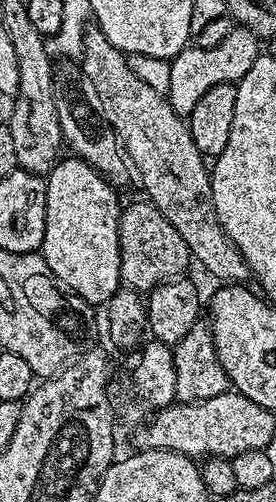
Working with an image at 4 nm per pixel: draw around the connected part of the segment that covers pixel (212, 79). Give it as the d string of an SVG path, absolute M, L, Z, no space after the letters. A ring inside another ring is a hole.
M244 27L230 28L229 34L223 43L215 43L215 47L199 47L190 44L180 49L169 61L171 67L171 87L167 94L169 106L180 115L188 118L191 111L195 111L195 103L199 98L211 91L211 87L231 85L243 79L247 71L251 71L251 63L259 56L259 38Z

